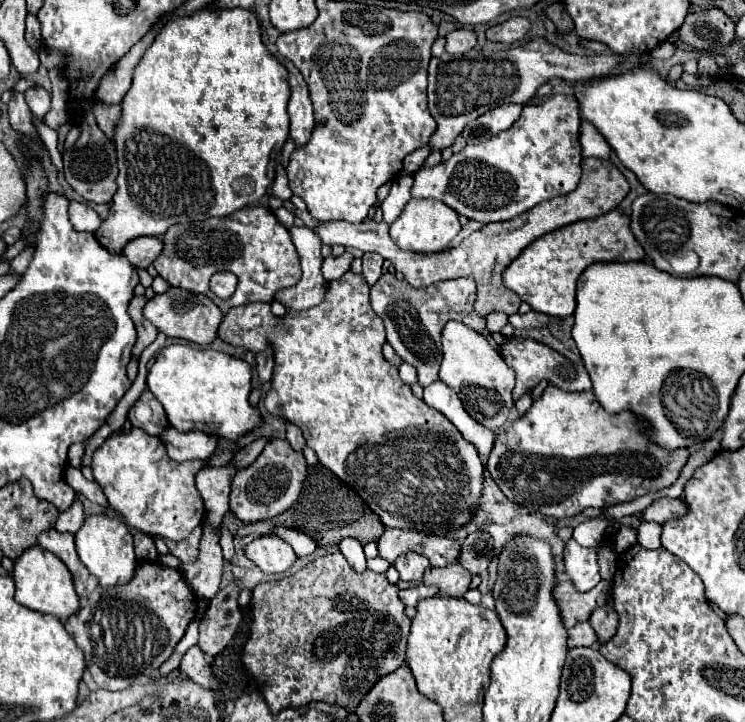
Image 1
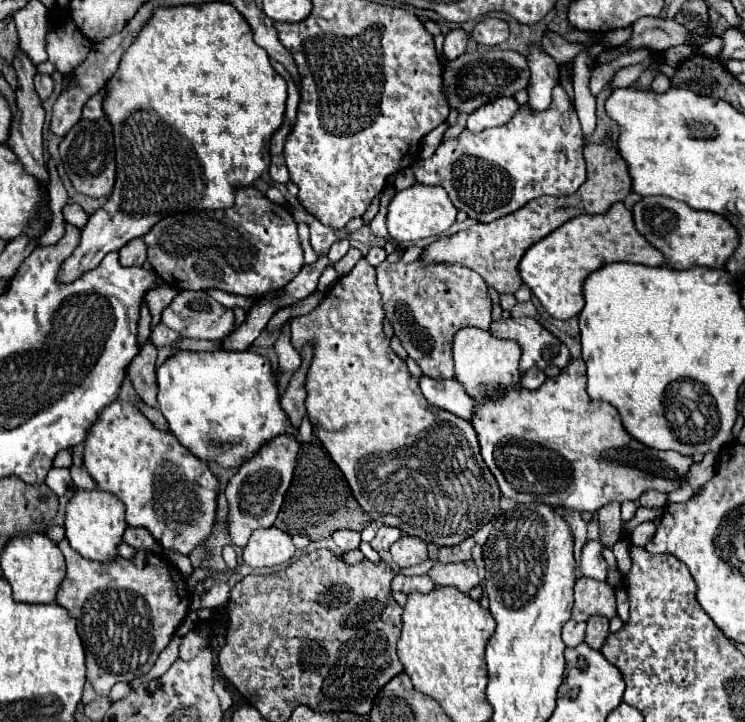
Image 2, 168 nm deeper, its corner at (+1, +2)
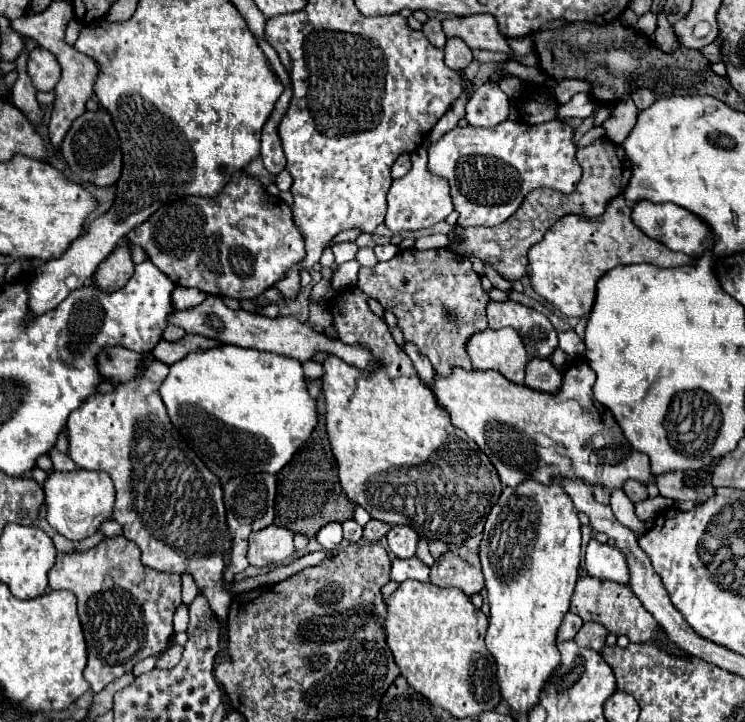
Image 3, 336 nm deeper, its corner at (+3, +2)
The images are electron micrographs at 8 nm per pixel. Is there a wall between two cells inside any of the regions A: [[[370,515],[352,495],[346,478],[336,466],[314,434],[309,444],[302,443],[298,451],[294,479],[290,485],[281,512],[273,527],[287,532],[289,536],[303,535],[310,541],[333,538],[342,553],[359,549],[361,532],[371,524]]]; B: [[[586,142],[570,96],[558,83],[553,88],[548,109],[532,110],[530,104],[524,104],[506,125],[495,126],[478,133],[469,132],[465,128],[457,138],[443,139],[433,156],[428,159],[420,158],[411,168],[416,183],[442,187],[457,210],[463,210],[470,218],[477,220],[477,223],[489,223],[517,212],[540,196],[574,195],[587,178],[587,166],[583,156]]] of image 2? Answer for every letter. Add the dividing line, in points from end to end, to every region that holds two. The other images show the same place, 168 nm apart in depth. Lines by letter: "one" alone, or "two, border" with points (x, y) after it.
A: two, border (360, 533), (352, 529), (337, 529), (330, 536)
B: one

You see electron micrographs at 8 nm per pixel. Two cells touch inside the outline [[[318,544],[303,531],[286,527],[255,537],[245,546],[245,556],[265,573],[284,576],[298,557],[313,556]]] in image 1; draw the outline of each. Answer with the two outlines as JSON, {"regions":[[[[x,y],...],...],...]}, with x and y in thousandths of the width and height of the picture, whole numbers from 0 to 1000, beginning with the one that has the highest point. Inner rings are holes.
{"regions":[[[[384,730],[370,731],[368,735],[372,742],[391,755],[399,771],[420,770],[427,753],[421,747],[412,742],[407,735],[393,734]]],[[[369,738],[342,744],[329,756],[329,770],[356,796],[370,798],[381,798],[400,773],[391,755]]]]}

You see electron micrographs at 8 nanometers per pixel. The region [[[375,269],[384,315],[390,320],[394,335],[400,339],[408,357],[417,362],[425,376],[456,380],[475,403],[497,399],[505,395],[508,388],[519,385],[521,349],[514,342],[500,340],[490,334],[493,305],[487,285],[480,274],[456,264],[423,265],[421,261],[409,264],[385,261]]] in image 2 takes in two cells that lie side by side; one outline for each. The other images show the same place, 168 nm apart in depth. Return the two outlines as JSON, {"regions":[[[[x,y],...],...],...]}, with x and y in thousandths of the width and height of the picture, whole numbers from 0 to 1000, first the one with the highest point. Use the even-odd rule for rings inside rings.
{"regions":[[[[565,361],[549,366],[542,363],[511,363],[503,370],[507,402],[517,439],[523,443],[529,464],[537,470],[548,494],[560,501],[564,512],[574,524],[608,525],[608,496],[605,478],[608,465],[616,454],[632,453],[656,458],[662,443],[660,418],[647,382],[632,371],[612,366],[568,367]]],[[[616,454],[605,478],[608,496],[608,525],[638,558],[651,558],[652,553],[667,553],[678,547],[682,537],[694,536],[699,526],[697,499],[699,483],[683,471],[671,471],[658,458],[644,454]]]]}

